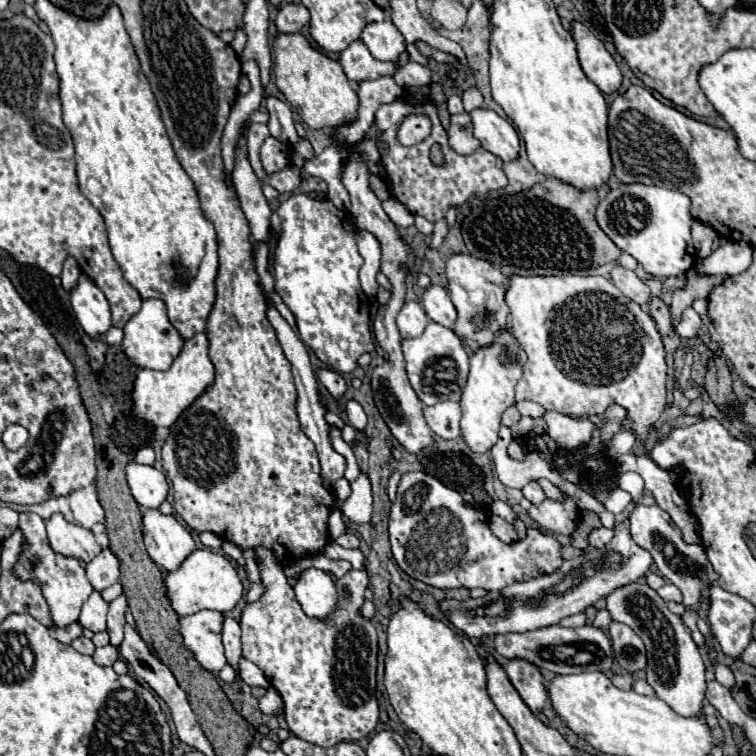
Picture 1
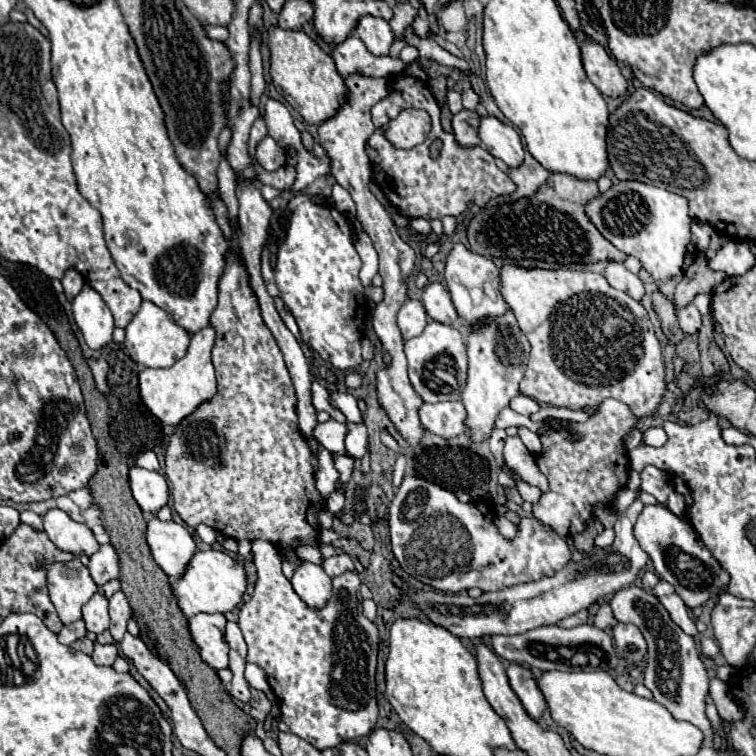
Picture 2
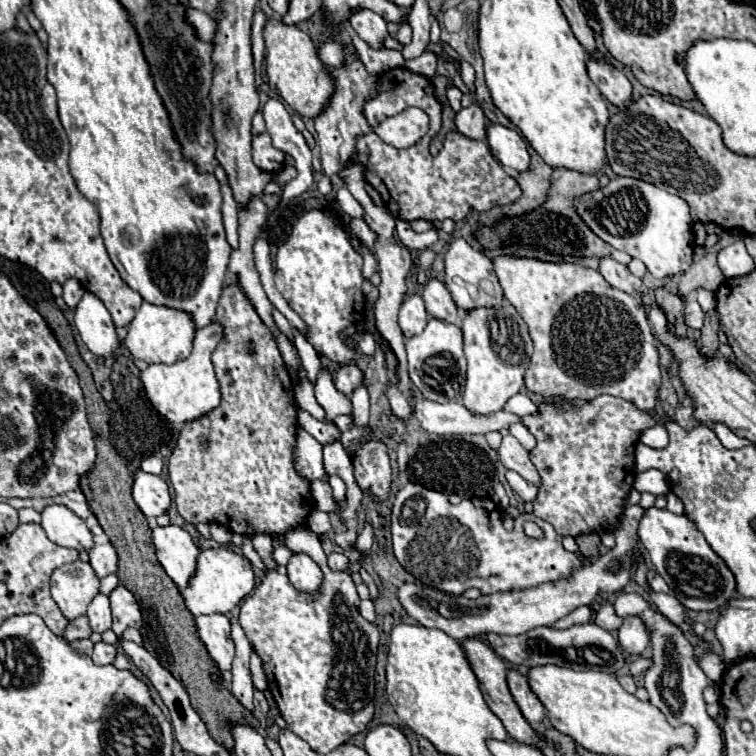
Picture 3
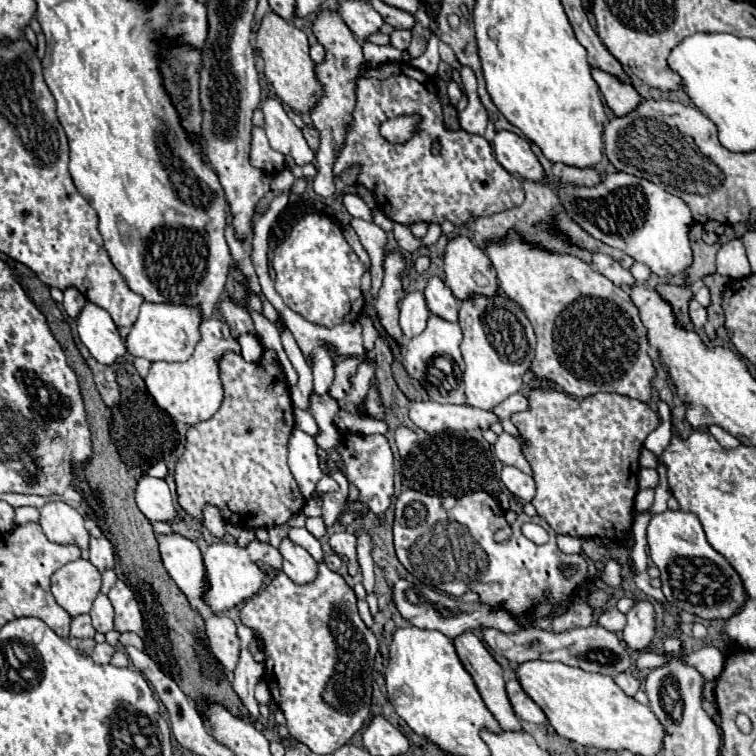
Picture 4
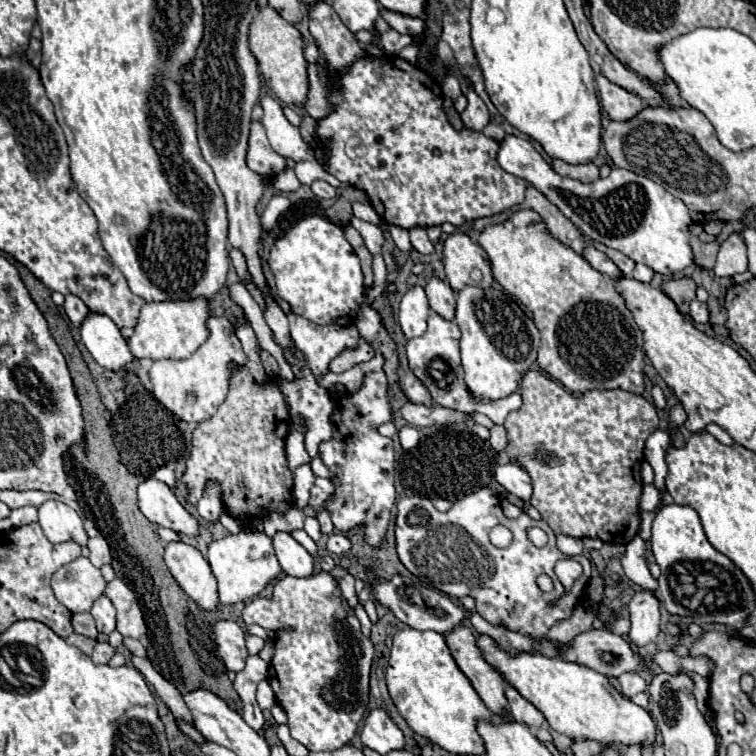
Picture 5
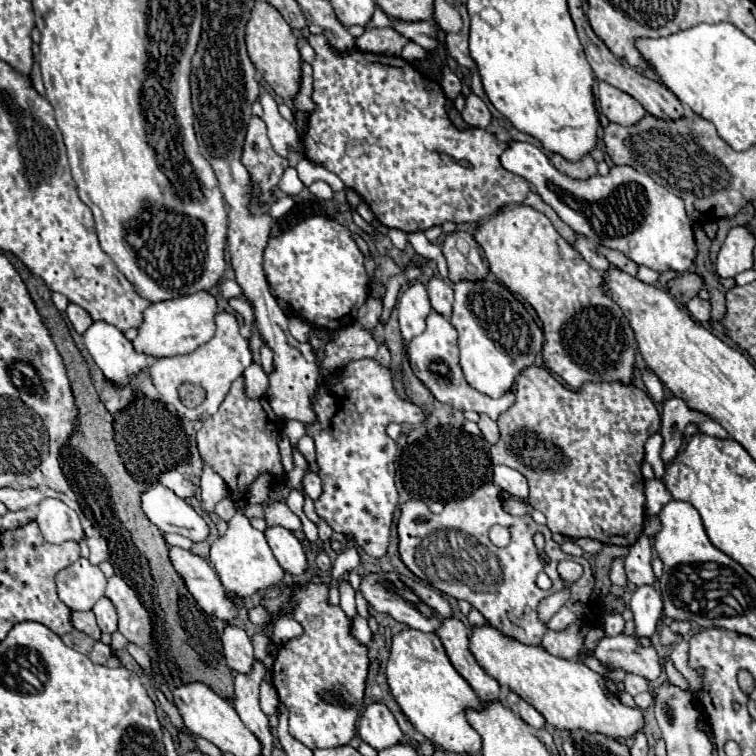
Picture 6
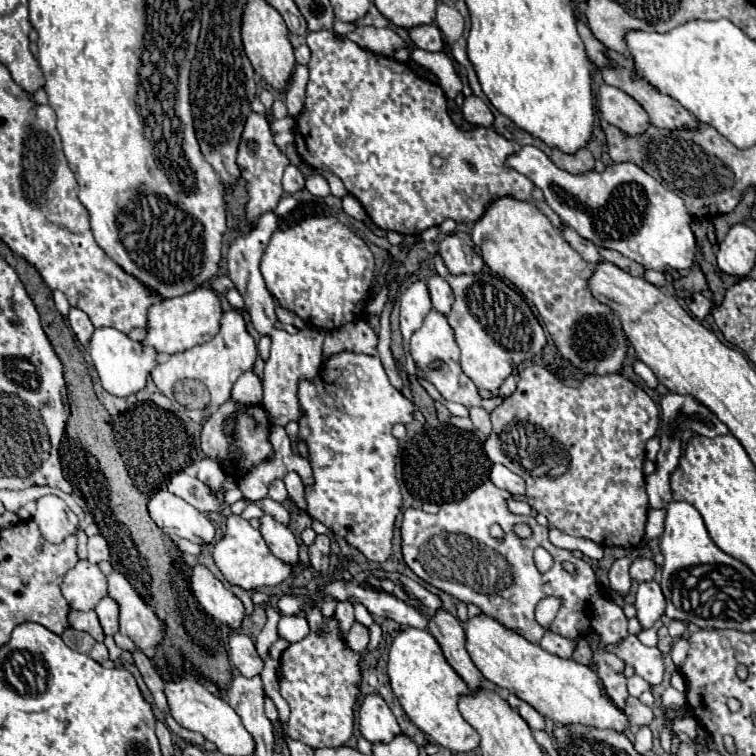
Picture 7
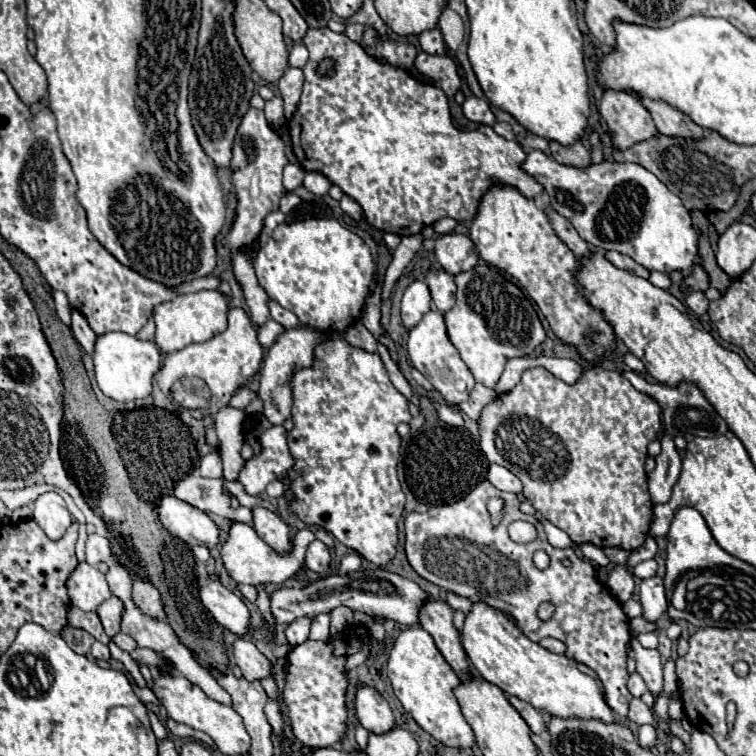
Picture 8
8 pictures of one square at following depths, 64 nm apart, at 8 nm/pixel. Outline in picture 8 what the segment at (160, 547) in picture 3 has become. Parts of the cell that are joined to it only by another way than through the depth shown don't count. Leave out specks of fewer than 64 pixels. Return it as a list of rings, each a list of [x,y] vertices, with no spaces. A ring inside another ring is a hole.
[[[198,578],[198,592],[204,608],[214,616],[218,624],[238,636],[244,636],[248,632],[250,612],[234,592],[212,578]]]

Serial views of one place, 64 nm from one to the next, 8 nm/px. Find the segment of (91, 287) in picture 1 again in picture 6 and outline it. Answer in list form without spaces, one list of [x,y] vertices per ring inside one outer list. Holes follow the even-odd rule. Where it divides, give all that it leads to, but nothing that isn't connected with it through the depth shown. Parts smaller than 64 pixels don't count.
[[[96,320],[82,334],[82,342],[88,348],[94,362],[102,368],[104,376],[114,386],[126,386],[134,374],[138,374],[148,358],[132,348],[132,342],[112,324]]]

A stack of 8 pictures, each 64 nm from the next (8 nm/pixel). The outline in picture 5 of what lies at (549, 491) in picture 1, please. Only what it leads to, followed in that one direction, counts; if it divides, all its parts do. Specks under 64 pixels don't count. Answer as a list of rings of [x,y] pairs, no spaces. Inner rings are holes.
[[[494,426],[492,430],[490,430],[490,444],[492,444],[492,448],[496,450],[496,452],[502,452],[502,448],[506,448],[506,444],[508,444],[508,436],[506,436],[506,428],[504,426]]]

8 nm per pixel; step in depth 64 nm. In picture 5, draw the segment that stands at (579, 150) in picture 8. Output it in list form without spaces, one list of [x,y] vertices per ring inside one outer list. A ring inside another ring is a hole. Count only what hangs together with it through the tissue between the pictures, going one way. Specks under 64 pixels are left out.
[[[552,160],[552,168],[556,174],[560,176],[566,176],[566,178],[576,178],[580,182],[594,182],[598,180],[598,168],[596,164],[566,164],[562,160]]]

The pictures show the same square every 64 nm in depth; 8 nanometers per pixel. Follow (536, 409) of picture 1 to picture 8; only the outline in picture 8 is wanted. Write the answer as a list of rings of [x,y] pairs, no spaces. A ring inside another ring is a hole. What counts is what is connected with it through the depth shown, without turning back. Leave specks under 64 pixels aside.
[[[430,310],[430,312],[422,318],[422,322],[420,322],[416,328],[410,330],[410,336],[408,336],[408,354],[410,354],[410,360],[412,360],[414,368],[416,368],[420,374],[424,374],[424,376],[434,384],[434,388],[436,388],[448,402],[460,404],[460,402],[466,402],[466,400],[468,400],[470,390],[474,388],[474,378],[472,378],[470,370],[466,368],[466,364],[462,362],[458,350],[454,348],[454,344],[452,344],[450,338],[448,338],[442,312]]]

